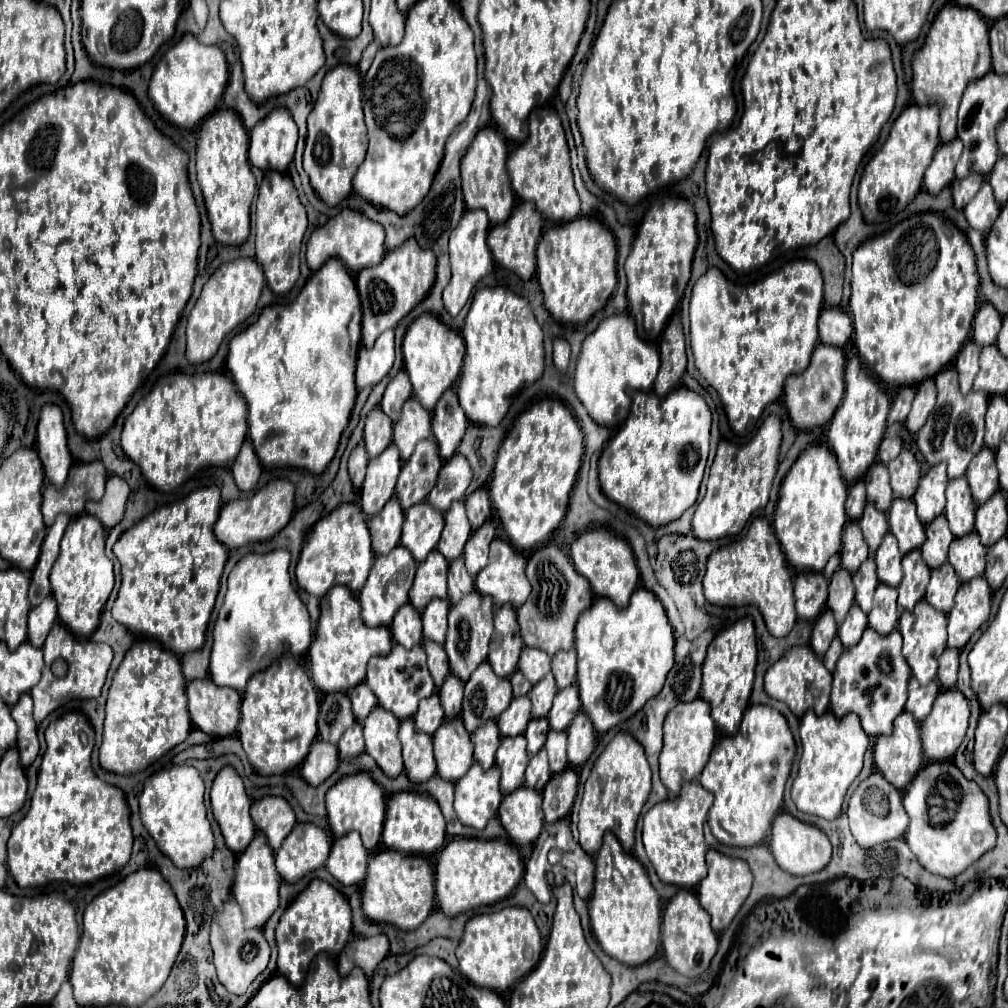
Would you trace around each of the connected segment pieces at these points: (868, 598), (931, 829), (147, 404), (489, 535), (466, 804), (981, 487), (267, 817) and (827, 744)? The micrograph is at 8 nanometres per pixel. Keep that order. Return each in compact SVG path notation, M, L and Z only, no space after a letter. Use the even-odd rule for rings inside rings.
M872 556L858 568L858 572L852 574L852 582L856 586L856 598L854 600L868 614L872 608L872 602L874 602L874 590L880 584Z
M934 762L926 766L918 776L912 780L904 794L904 808L910 816L906 842L910 850L916 854L918 862L932 874L944 876L944 878L956 878L962 874L970 864L974 864L984 852L992 850L996 844L996 830L990 822L988 814L988 800L984 792L974 784L972 780L966 780L950 762ZM938 788L958 788L960 800L956 802L956 808L948 808L948 820L942 824L930 822L930 804L928 798L936 794Z
M168 374L126 418L122 450L156 490L172 492L204 466L234 462L246 436L246 402L228 374Z
M486 522L476 532L472 532L464 548L464 562L470 576L476 576L488 564L488 546L492 540L494 540L492 522Z
M474 762L468 774L456 782L454 808L464 826L484 830L488 820L498 814L500 802L500 772L496 766L482 770Z
M982 448L978 456L970 462L966 470L966 478L970 482L972 498L976 504L984 504L994 492L998 492L998 468L994 464L994 452L990 448Z
M266 796L252 804L252 820L268 838L268 844L278 850L284 838L296 824L290 804L280 796Z
M832 712L822 716L806 714L800 722L802 738L802 760L798 776L792 784L792 800L804 814L814 814L824 820L834 820L842 812L842 802L848 786L856 780L862 770L864 752L868 748L868 736L862 732L860 720L854 714L838 720Z

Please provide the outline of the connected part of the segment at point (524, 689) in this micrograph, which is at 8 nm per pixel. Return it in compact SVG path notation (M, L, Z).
M516 670L516 672L512 674L510 682L512 682L512 688L514 688L514 696L528 694L528 692L530 692L530 688L532 688L532 684L522 676L522 672L520 672L520 670Z

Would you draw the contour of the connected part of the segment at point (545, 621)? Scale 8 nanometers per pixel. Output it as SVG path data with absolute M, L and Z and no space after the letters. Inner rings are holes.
M554 544L534 552L528 560L526 576L532 584L532 592L516 612L524 644L530 648L540 648L550 656L560 650L570 650L574 646L576 620L594 600L590 584L574 570L570 558Z

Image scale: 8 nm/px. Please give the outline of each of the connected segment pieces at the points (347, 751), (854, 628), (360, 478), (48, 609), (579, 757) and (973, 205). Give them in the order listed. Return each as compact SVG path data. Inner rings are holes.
M354 722L338 742L338 752L342 760L352 760L364 752L364 736L362 736L362 724Z
M854 604L838 630L838 638L842 640L844 648L852 648L862 638L862 632L868 628L868 616Z
M360 444L350 460L348 460L348 470L350 470L350 480L354 484L356 490L362 488L362 482L364 482L364 474L366 474L366 466L368 466L368 456L366 456L366 450L364 450L364 444Z
M48 596L46 600L42 600L38 606L34 606L30 610L30 616L28 616L28 642L34 644L36 648L42 648L50 628L56 622L58 622L56 600L54 600L54 596Z
M578 712L566 732L568 732L568 760L572 766L582 766L594 752L596 742L594 726L584 712Z
M984 182L984 186L980 188L980 192L968 202L968 206L964 208L966 220L972 228L978 228L982 234L988 234L994 220L998 218L1000 206L994 200L992 188L988 182Z

